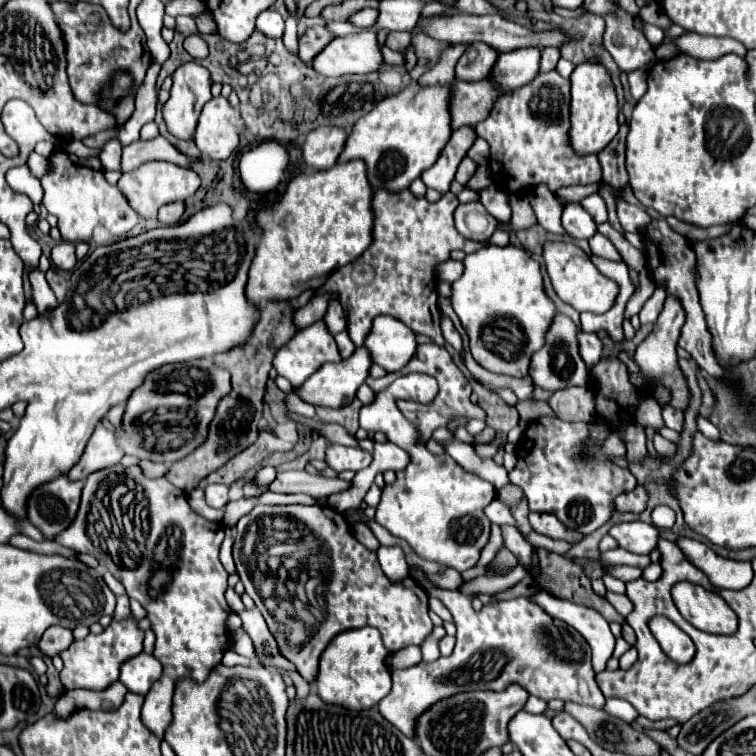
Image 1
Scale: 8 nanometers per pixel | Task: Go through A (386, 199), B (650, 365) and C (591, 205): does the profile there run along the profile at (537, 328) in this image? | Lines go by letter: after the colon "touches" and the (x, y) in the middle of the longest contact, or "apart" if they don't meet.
A: touches (476, 250)
B: apart
C: apart

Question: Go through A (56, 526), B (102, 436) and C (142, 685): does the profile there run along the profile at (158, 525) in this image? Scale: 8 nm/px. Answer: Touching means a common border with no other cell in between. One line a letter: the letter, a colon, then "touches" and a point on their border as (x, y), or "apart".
A: touches (75, 514)
B: touches (100, 469)
C: touches (161, 672)

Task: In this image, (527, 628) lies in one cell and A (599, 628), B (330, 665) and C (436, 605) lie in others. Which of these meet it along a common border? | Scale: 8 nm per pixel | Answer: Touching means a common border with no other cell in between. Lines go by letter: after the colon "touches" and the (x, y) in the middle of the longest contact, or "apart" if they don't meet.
A: touches (570, 626)
B: touches (388, 691)
C: touches (446, 608)

